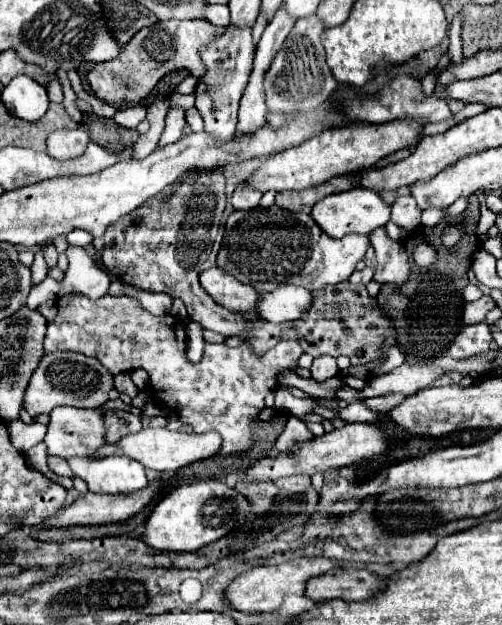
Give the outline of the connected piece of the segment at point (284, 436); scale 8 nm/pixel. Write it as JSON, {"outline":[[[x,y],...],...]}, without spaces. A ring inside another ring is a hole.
{"outline":[[[290,416],[286,426],[284,426],[284,432],[278,436],[276,440],[276,450],[278,452],[288,452],[294,444],[298,442],[306,442],[306,440],[312,440],[312,432],[306,428],[306,424],[302,424],[298,418]]]}

